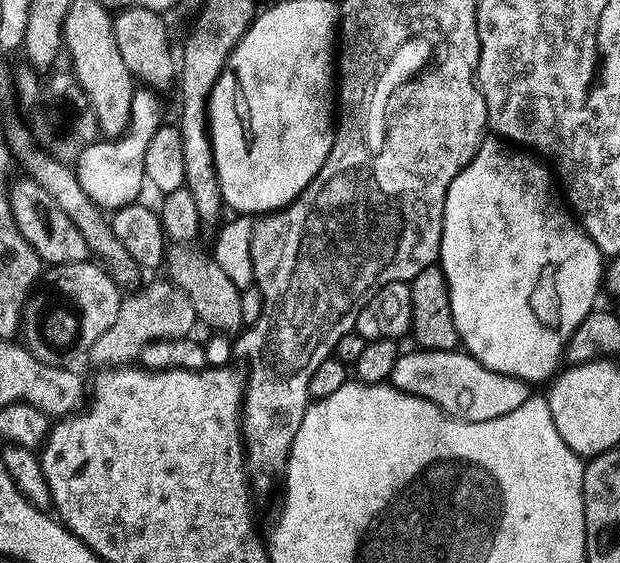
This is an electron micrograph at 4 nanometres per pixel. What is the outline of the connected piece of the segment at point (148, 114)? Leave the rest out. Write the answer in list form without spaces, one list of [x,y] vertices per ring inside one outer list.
[[[154,90],[135,91],[131,104],[129,128],[122,136],[114,139],[99,139],[87,144],[86,149],[76,157],[76,171],[80,186],[84,186],[84,194],[92,198],[103,210],[117,210],[125,204],[135,203],[146,184],[144,170],[144,150],[148,150],[148,142],[152,142],[152,134],[164,123],[162,104],[158,101],[159,93]]]

